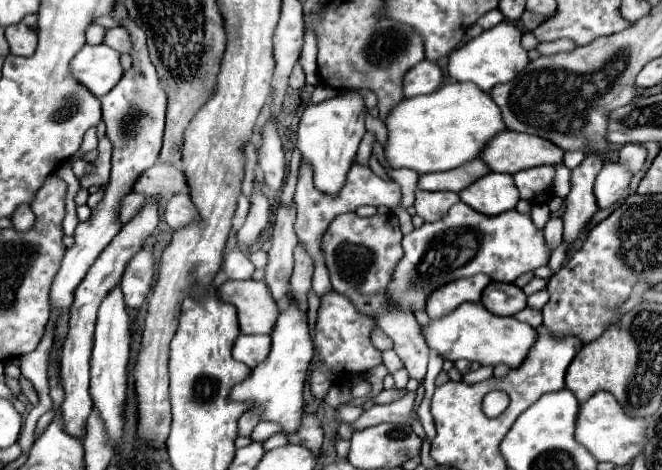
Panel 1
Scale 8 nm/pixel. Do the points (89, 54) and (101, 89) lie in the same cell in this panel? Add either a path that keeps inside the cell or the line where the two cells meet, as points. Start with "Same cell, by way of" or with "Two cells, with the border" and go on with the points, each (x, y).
Same cell, by way of (89, 65)

